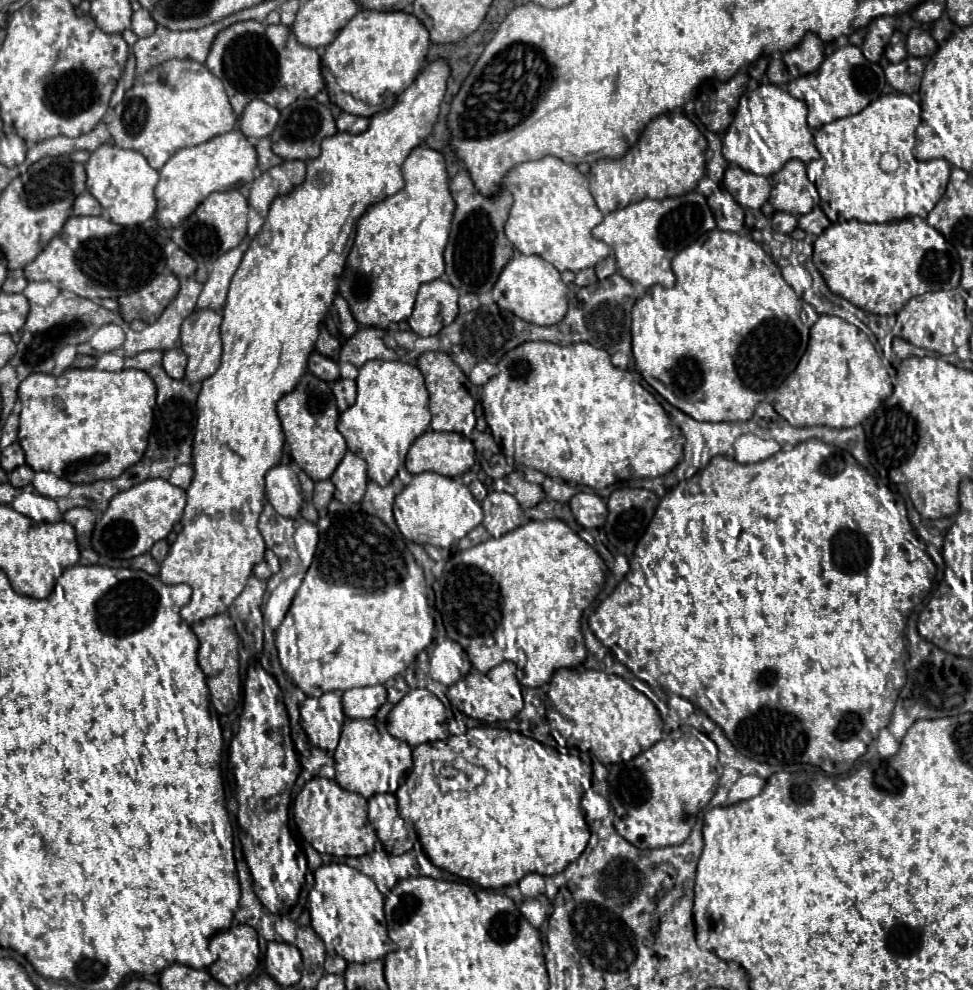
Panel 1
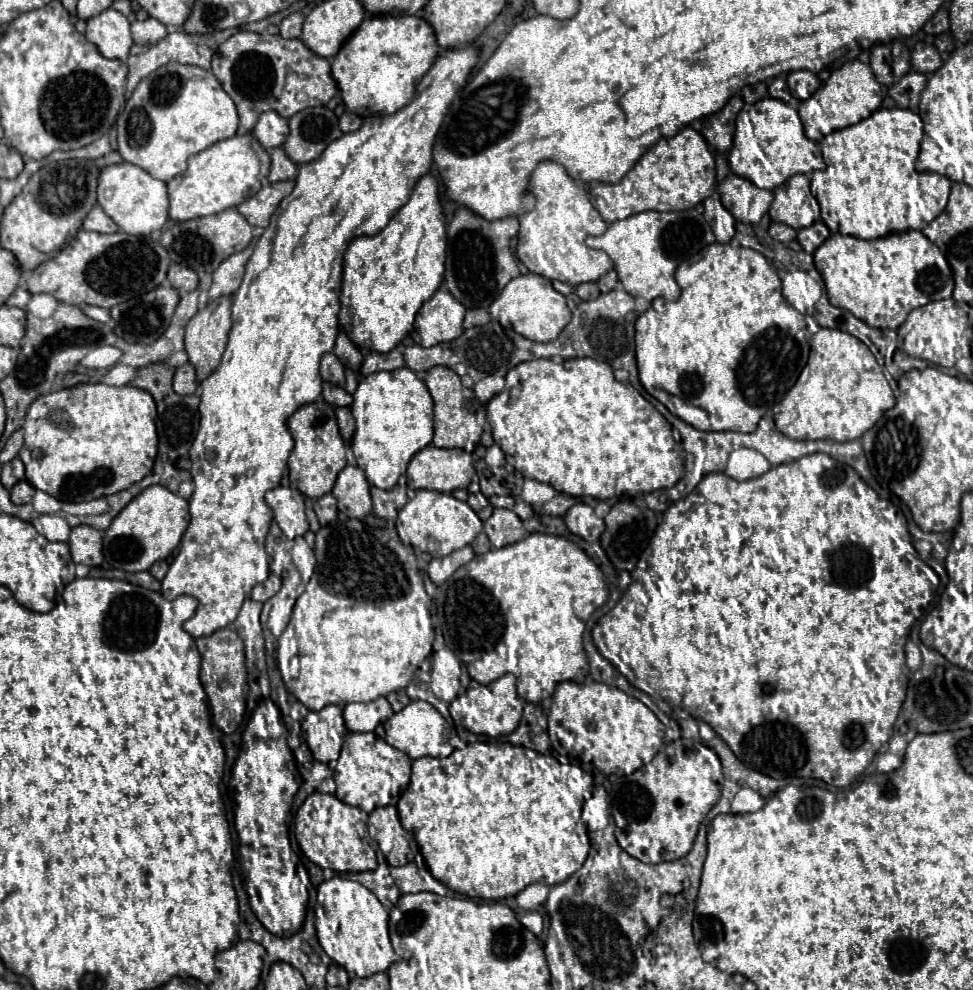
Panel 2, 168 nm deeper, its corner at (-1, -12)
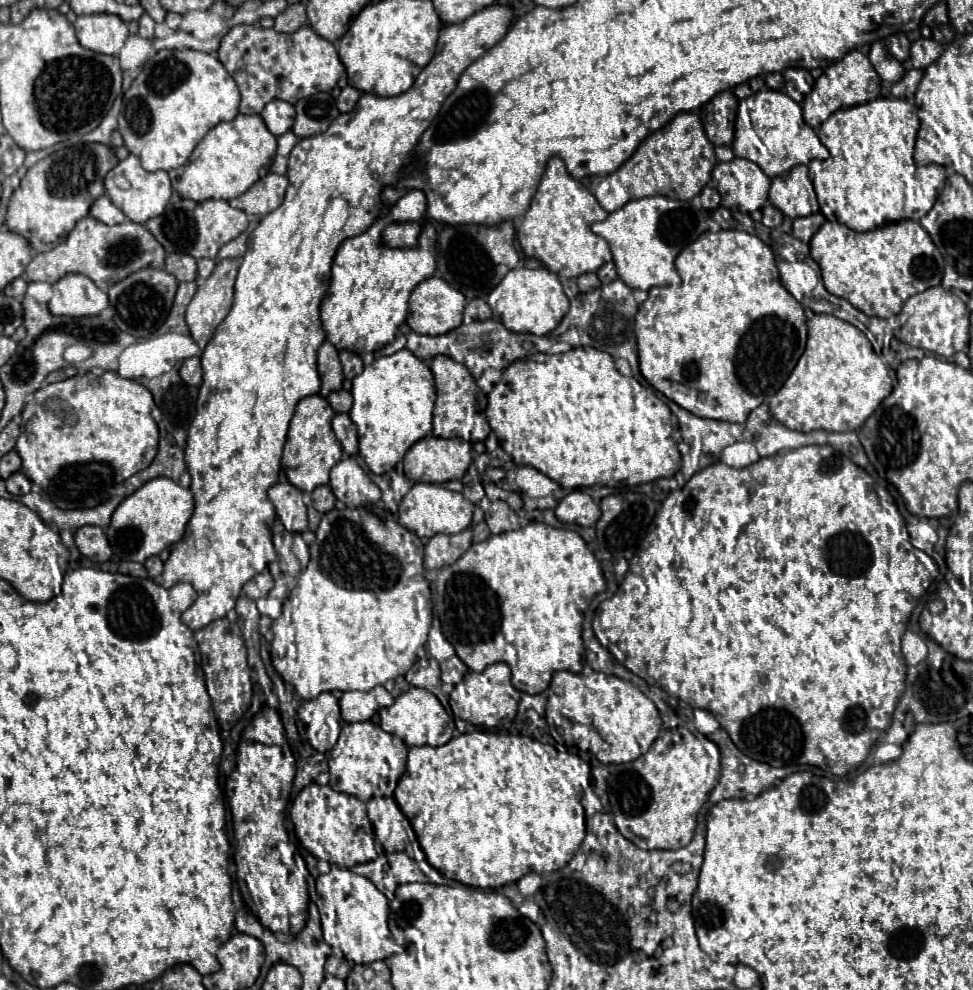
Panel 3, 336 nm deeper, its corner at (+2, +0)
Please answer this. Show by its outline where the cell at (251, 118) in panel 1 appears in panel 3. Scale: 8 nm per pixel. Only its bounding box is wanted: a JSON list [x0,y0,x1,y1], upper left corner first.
[260,100,294,136]

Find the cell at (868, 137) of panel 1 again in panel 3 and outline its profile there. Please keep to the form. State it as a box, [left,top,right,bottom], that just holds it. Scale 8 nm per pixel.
[810,98,934,232]

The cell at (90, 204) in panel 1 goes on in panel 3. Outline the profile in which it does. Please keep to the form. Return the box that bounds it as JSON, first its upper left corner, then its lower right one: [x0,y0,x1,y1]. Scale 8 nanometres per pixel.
[90,196,126,226]

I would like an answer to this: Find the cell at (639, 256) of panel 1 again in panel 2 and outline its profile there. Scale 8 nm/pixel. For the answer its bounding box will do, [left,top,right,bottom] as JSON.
[587,208,715,302]

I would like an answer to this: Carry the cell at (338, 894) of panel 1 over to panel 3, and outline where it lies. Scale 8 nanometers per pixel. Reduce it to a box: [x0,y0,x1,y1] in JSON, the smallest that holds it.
[316,866,404,964]

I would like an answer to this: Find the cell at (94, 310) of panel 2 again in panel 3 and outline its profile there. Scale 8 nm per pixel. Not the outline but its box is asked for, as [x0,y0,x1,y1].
[48,274,108,318]

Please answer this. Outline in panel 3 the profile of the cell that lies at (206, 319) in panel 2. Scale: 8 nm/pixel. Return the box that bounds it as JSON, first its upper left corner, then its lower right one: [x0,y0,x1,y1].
[186,258,238,348]

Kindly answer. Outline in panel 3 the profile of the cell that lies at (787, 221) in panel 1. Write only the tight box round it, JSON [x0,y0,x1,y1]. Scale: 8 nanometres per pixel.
[762,204,782,228]

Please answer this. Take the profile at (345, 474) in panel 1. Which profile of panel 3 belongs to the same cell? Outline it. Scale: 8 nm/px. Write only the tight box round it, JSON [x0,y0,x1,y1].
[330,456,380,508]

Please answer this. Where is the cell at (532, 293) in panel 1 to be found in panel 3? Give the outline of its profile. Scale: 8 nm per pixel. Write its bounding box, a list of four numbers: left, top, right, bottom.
[488,266,568,336]

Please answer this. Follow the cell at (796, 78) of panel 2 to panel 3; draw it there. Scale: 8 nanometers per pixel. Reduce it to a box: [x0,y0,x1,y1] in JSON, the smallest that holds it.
[782,68,814,104]

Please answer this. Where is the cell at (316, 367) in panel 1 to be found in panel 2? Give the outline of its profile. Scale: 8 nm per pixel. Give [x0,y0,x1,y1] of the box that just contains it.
[323,382,353,406]

